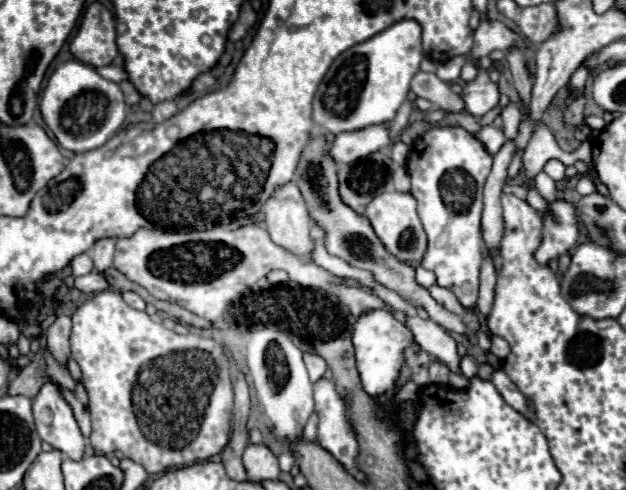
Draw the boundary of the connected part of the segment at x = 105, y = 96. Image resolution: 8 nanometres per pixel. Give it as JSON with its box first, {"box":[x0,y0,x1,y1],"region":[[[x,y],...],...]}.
{"box":[40,60,126,152],"region":[[[78,60],[58,66],[40,98],[40,114],[58,144],[72,152],[86,152],[106,144],[126,120],[126,102],[120,86],[102,78],[96,68]]]}

